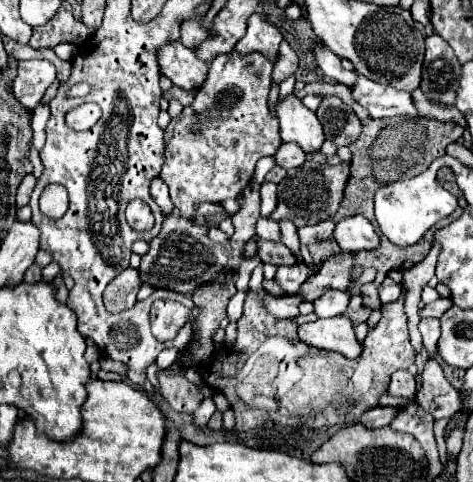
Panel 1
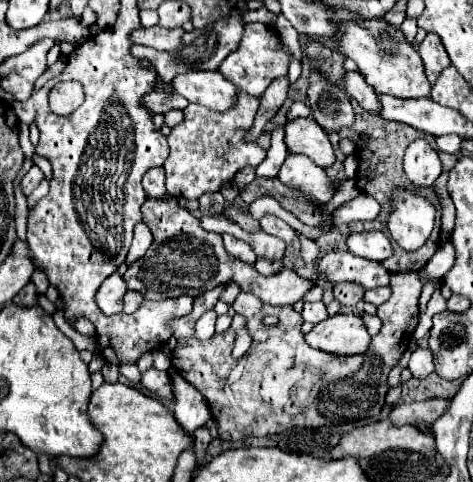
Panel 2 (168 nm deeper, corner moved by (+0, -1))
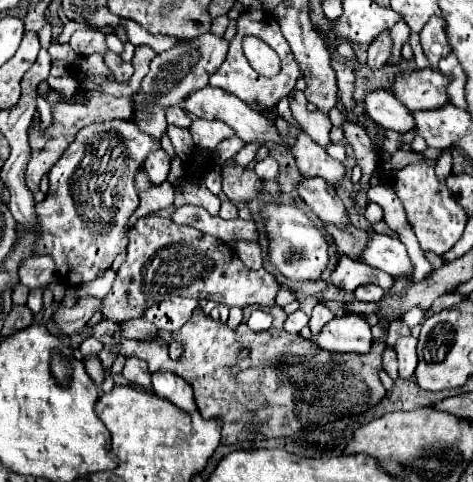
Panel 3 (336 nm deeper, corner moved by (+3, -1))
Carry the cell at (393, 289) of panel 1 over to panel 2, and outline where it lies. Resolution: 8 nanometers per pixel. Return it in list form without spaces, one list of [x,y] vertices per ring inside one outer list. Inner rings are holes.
[[[375,287],[375,289],[369,289],[369,291],[365,293],[365,301],[373,303],[373,305],[381,305],[381,303],[385,303],[389,297],[391,297],[391,287]]]

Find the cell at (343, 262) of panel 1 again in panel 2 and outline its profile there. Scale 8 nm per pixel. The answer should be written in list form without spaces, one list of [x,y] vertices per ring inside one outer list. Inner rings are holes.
[[[147,199],[141,207],[143,221],[153,233],[153,245],[147,249],[147,253],[129,265],[123,279],[127,281],[129,289],[141,291],[145,299],[163,301],[169,297],[189,295],[197,297],[199,293],[213,289],[221,283],[239,283],[243,291],[249,291],[263,299],[269,305],[293,305],[303,299],[303,295],[315,287],[313,279],[299,277],[291,269],[283,269],[277,275],[263,277],[257,273],[253,265],[247,265],[243,261],[233,259],[225,247],[219,233],[205,231],[201,227],[201,221],[191,215],[187,209],[183,209],[177,199]]]

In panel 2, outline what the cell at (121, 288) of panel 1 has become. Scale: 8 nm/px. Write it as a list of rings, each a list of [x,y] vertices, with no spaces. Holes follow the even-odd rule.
[[[113,273],[111,277],[107,277],[99,289],[97,295],[97,305],[105,315],[115,315],[123,311],[123,297],[127,293],[127,283],[123,279],[123,275]]]

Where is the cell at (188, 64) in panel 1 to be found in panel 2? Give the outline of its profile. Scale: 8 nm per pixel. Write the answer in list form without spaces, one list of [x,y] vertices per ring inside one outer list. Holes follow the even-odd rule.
[[[189,69],[181,75],[177,75],[173,79],[173,91],[183,95],[189,103],[199,103],[199,105],[215,109],[215,111],[227,111],[235,103],[235,97],[237,97],[235,85],[229,79],[223,79],[221,71],[203,71],[203,69],[197,69],[197,71]]]

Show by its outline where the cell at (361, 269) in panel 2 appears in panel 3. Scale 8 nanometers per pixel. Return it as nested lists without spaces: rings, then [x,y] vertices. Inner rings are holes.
[[[340,257],[334,273],[332,273],[332,283],[336,287],[342,287],[346,291],[354,291],[360,285],[372,283],[372,285],[380,285],[384,291],[388,291],[394,283],[390,275],[384,275],[384,271],[374,269],[366,263],[354,263],[348,257]]]

